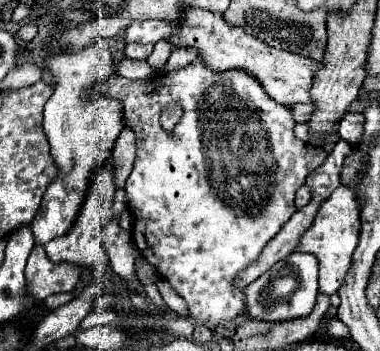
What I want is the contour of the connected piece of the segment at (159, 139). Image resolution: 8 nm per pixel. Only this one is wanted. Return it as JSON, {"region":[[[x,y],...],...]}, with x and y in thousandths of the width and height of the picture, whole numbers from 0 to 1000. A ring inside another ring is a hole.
{"region":[[[524,168],[503,174],[487,197],[471,197],[461,208],[439,208],[429,219],[403,219],[397,231],[334,231],[313,214],[297,214],[292,231],[282,236],[255,236],[250,271],[271,271],[287,265],[292,276],[313,282],[324,293],[324,333],[329,333],[329,356],[339,356],[355,385],[361,385],[361,447],[355,447],[355,470],[350,487],[329,521],[334,550],[339,550],[339,595],[350,607],[350,681],[361,709],[371,715],[371,726],[413,766],[413,778],[424,789],[434,789],[450,818],[492,858],[497,869],[497,897],[513,909],[513,920],[524,926],[582,926],[582,920],[603,920],[613,909],[624,909],[629,897],[645,892],[650,880],[650,858],[645,858],[645,823],[618,812],[618,789],[650,766],[655,755],[666,755],[682,738],[682,721],[697,709],[697,698],[713,687],[713,675],[724,675],[724,664],[734,664],[734,652],[761,630],[761,618],[782,601],[776,595],[776,544],[803,527],[803,510],[818,487],[829,487],[861,447],[855,430],[829,430],[818,425],[808,407],[787,402],[771,385],[771,362],[776,345],[766,333],[761,305],[734,299],[724,288],[713,288],[713,276],[703,276],[703,265],[692,265],[687,242],[676,231],[666,231],[666,219],[655,208],[555,208],[550,197],[534,197],[534,179]],[[450,293],[471,293],[482,311],[482,328],[471,339],[471,350],[455,362],[450,379],[439,379],[424,362],[424,322],[439,299]]]}

